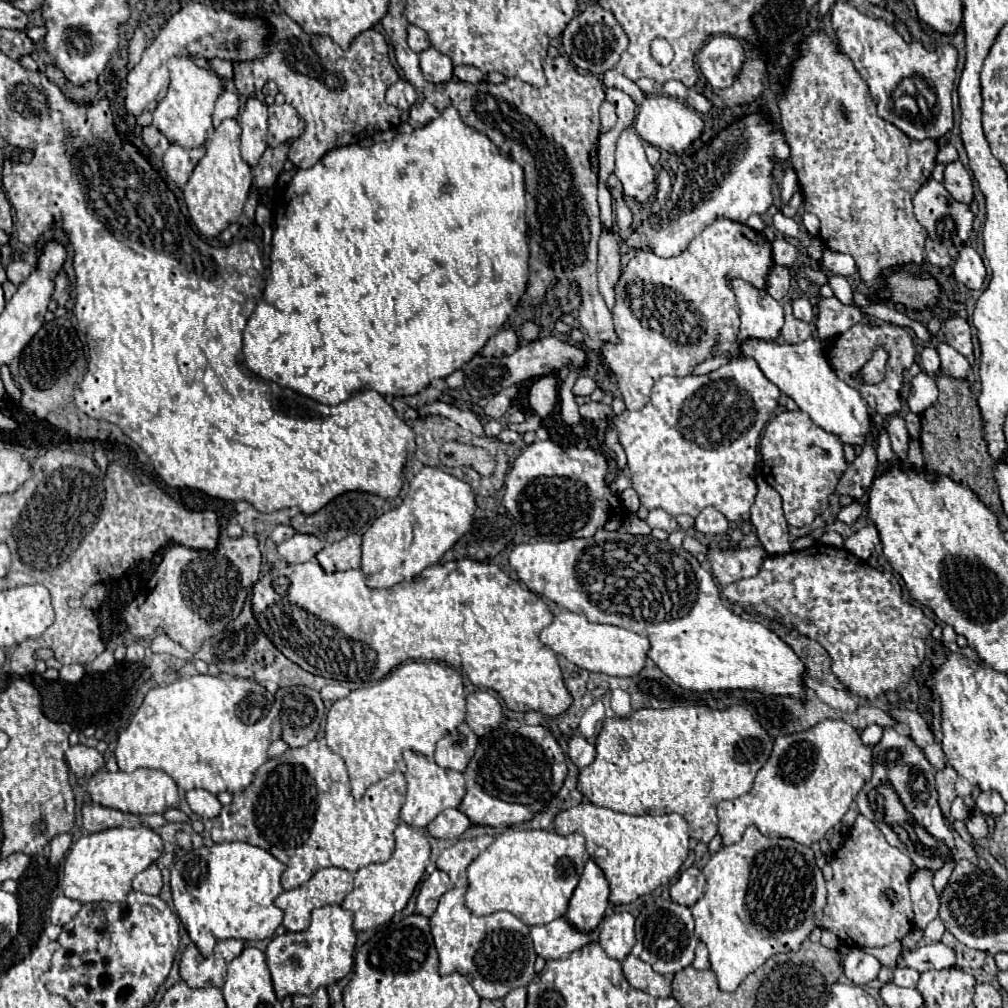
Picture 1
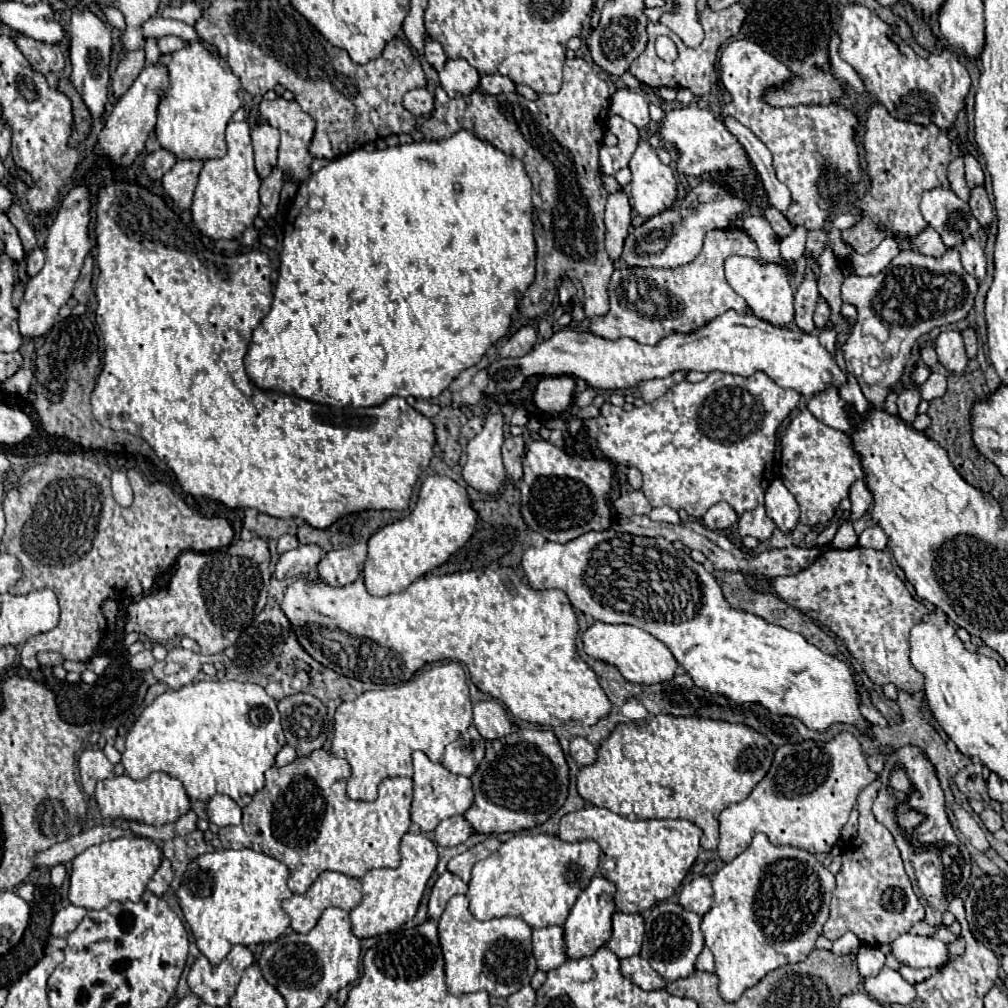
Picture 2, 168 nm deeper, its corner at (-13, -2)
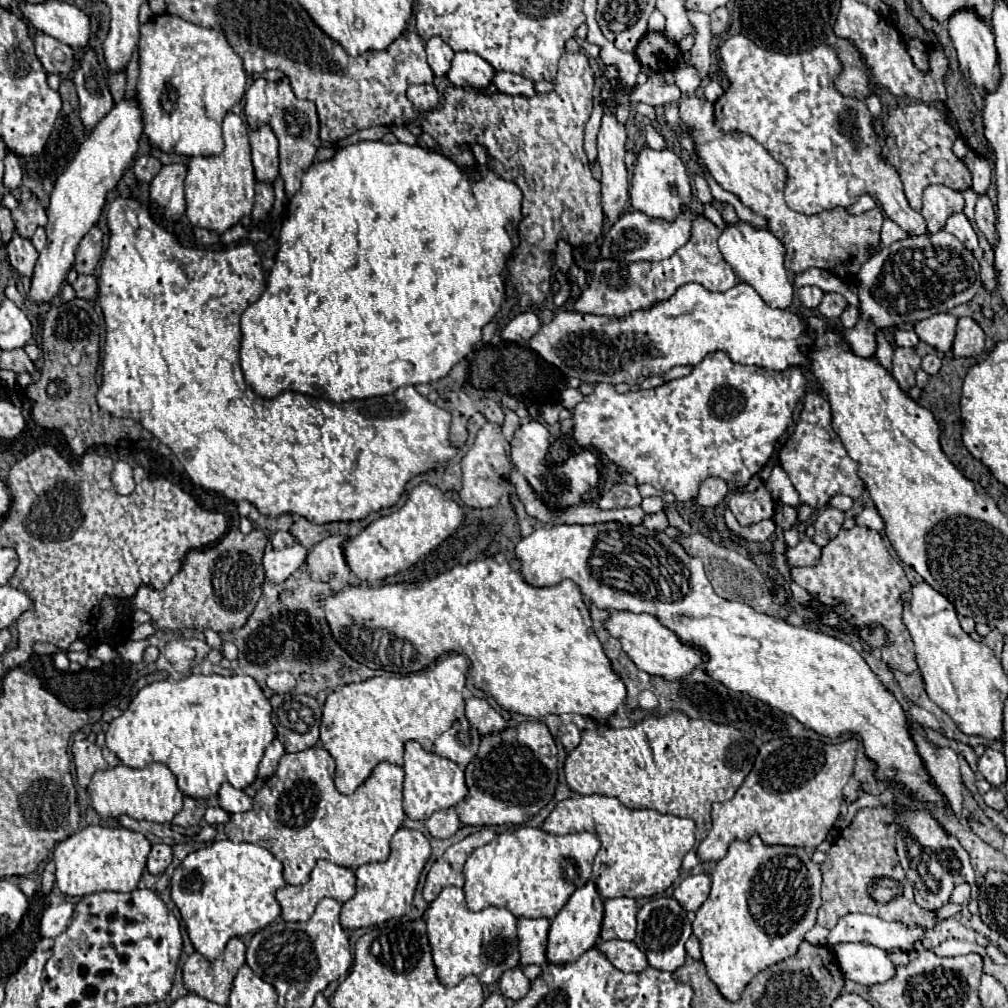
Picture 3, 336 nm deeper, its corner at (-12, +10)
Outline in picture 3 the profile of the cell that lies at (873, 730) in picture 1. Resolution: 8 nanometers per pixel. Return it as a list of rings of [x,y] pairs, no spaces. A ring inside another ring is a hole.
[[[884,807],[858,809],[852,823],[840,831],[840,837],[826,851],[826,861],[822,863],[824,881],[822,881],[822,905],[818,909],[818,919],[816,919],[818,925],[822,925],[826,929],[834,929],[838,919],[844,917],[846,913],[868,913],[868,915],[880,917],[884,921],[900,921],[908,927],[914,927],[914,925],[924,927],[924,929],[936,927],[936,911],[926,911],[916,905],[914,887],[908,883],[904,869],[898,863],[898,855],[896,855],[896,847],[894,847],[896,831],[898,831],[896,819],[888,809],[884,809]]]

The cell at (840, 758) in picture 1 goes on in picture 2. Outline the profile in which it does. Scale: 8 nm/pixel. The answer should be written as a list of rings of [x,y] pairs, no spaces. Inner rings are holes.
[[[841,731],[831,741],[803,741],[795,745],[783,745],[775,751],[773,765],[765,779],[751,791],[751,795],[741,801],[729,805],[719,821],[721,821],[721,841],[719,841],[719,855],[723,861],[735,859],[747,845],[751,843],[757,831],[763,831],[773,845],[793,845],[799,849],[807,849],[809,853],[829,853],[835,841],[841,835],[843,825],[849,819],[851,809],[857,805],[857,795],[877,779],[877,773],[869,769],[863,749],[853,733]]]

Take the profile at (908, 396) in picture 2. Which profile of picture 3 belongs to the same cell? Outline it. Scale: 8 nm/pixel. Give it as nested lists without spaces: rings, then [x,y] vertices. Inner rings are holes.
[[[898,347],[894,351],[894,361],[892,361],[892,375],[900,383],[902,389],[908,389],[914,385],[914,375],[916,369],[920,367],[920,357],[916,349],[910,347]]]

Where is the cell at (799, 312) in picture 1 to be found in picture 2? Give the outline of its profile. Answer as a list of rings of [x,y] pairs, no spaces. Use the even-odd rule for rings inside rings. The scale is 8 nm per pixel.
[[[821,301],[821,303],[817,303],[817,309],[815,309],[815,315],[813,315],[813,321],[815,321],[815,325],[817,327],[825,327],[827,325],[827,321],[829,321],[829,305],[825,303],[825,301]]]

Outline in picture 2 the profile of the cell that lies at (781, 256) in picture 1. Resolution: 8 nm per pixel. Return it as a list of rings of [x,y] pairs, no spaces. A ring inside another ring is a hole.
[[[811,263],[805,267],[805,279],[801,287],[795,293],[795,323],[801,331],[811,333],[815,329],[813,323],[813,311],[819,301],[819,291],[817,291],[817,279],[811,269]]]

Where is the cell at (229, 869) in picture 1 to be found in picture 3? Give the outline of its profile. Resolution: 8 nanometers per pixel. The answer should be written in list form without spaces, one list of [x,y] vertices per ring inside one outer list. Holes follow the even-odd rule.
[[[212,841],[190,853],[174,871],[170,889],[194,949],[208,961],[216,961],[232,937],[256,933],[280,915],[276,891],[286,885],[282,863],[254,843]]]

